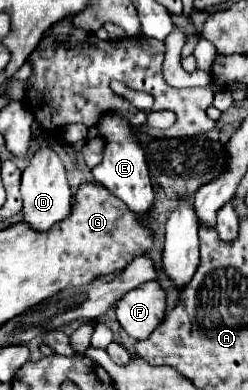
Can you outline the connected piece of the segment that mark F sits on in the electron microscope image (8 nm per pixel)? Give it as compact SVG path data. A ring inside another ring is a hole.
M155 280L129 290L115 302L119 324L135 340L145 340L161 324L165 308L165 292Z

